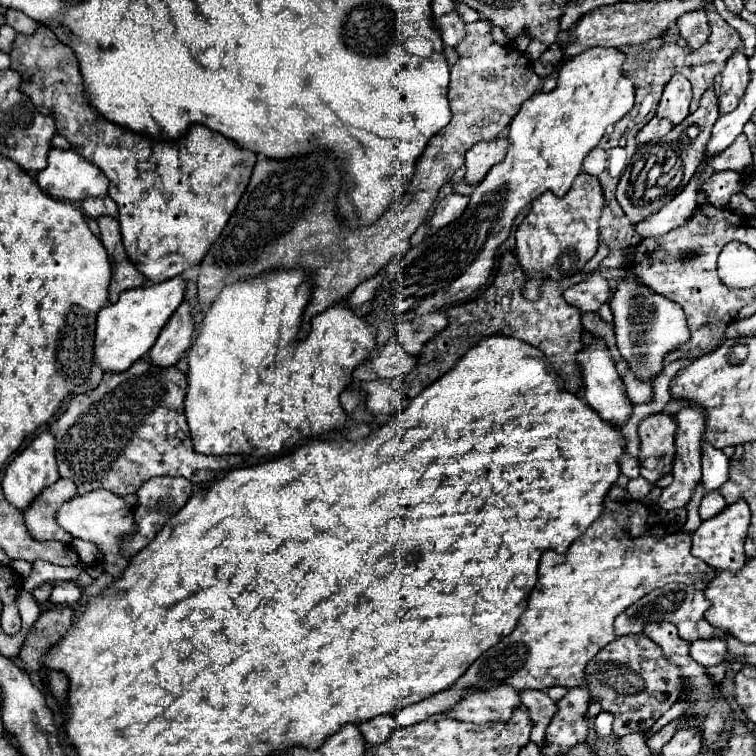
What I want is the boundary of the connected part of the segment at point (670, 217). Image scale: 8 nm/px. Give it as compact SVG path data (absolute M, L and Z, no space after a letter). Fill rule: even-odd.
M706 160L698 168L696 176L690 180L690 184L674 200L670 200L662 210L654 212L652 216L648 216L646 220L642 220L634 226L634 230L640 238L660 238L666 232L670 232L672 228L676 228L678 224L682 224L682 220L686 216L690 216L690 212L694 212L694 204L696 204L694 196L698 192L698 184L700 184L698 176L704 166L706 166Z

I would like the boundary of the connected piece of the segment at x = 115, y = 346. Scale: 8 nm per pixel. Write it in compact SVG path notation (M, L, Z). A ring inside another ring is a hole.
M176 276L160 284L150 284L120 294L116 304L108 304L98 312L96 318L96 340L94 340L94 364L104 372L126 372L136 360L148 354L154 346L160 330L184 300L184 278Z

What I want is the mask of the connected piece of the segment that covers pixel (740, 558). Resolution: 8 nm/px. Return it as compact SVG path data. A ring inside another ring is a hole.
M738 500L700 524L700 528L692 536L692 554L716 570L738 572L746 562L744 540L746 540L748 526L750 526L750 508L746 500Z

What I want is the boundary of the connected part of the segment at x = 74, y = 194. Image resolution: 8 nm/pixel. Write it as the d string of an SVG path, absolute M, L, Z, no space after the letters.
M52 148L48 154L48 166L36 174L36 182L46 194L58 200L82 202L86 198L104 198L108 194L108 178L94 164L78 156L74 150Z

